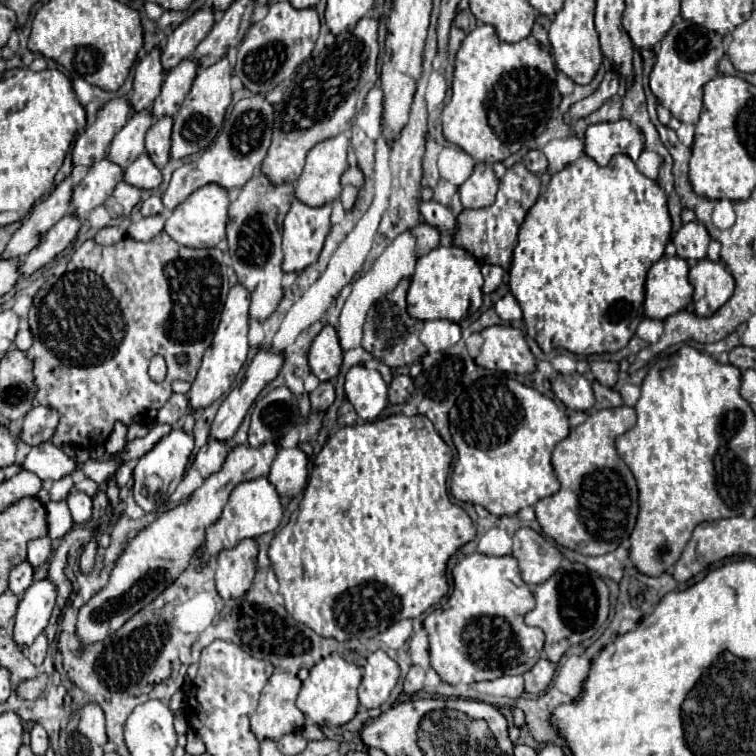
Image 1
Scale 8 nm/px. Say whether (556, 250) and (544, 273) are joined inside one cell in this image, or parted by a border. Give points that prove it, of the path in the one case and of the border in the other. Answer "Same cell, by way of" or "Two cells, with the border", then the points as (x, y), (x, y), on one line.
Same cell, by way of (548, 261)

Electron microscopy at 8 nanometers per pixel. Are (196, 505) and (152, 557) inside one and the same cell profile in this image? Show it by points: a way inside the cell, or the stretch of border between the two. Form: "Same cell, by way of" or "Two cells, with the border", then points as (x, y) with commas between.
Same cell, by way of (166, 530)

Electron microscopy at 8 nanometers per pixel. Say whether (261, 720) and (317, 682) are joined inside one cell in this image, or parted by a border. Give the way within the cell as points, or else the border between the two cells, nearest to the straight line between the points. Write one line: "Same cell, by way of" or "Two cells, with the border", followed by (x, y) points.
Two cells, with the border (302, 682), (296, 699), (296, 705), (306, 716), (307, 722)

